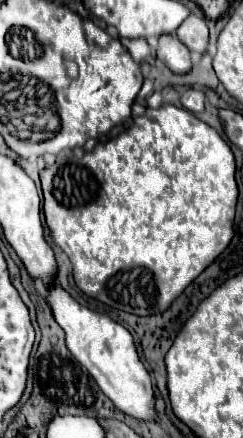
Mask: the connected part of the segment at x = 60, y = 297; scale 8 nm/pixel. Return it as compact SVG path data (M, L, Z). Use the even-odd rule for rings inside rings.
M52 284L46 288L46 300L58 326L66 334L68 350L90 372L90 376L96 380L100 390L114 402L114 406L134 418L156 420L156 412L150 408L154 400L150 374L138 358L132 334L108 316L80 306L60 284Z

